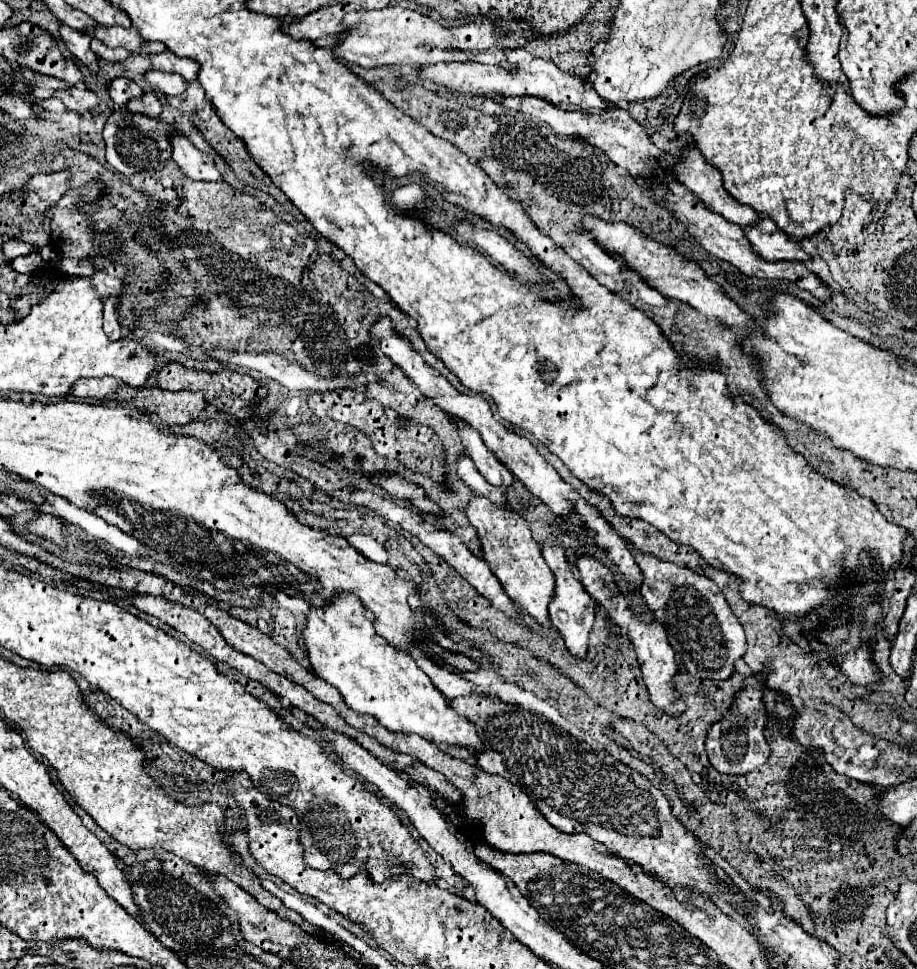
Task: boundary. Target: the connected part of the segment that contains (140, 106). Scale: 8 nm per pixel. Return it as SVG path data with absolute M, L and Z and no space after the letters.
M149 91L149 93L145 93L143 97L129 101L129 103L125 105L125 111L133 113L133 115L139 113L139 115L149 115L149 117L157 119L159 113L161 113L161 101L157 99L157 95L155 95L153 91Z

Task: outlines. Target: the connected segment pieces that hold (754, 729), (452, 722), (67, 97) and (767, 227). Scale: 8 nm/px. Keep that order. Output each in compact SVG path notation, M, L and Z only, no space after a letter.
M749 677L745 681L745 687L735 695L735 703L731 705L731 711L721 721L711 725L707 741L705 741L705 751L707 751L707 757L709 757L711 765L719 773L745 775L745 773L757 769L761 763L767 761L769 743L763 735L767 717L765 717L761 697L763 697L761 677Z
M337 593L327 607L311 607L303 635L313 671L333 685L353 711L373 715L393 733L421 735L435 745L461 745L481 753L483 743L475 727L447 705L443 693L409 655L397 653L375 633L373 613L355 595Z
M71 87L65 91L55 91L53 95L61 99L69 111L77 111L77 113L93 111L99 105L99 97L87 87Z
M759 217L757 223L749 225L743 229L745 237L751 241L753 251L761 257L761 259L769 259L769 261L805 261L809 259L809 255L805 251L801 251L799 243L789 241L789 237L777 229L777 225L771 219Z

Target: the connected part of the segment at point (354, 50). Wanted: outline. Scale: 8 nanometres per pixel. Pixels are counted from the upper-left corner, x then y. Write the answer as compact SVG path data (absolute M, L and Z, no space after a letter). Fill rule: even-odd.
M403 7L355 11L345 15L343 27L345 35L339 39L339 59L361 67L381 67L381 65L403 67L403 65L421 65L421 63L437 63L453 59L471 59L495 65L501 63L507 67L503 49L521 47L525 43L525 37L519 33L501 37L499 33L495 33L493 23L487 19L467 23L455 29L445 29L437 21L421 15L419 11ZM451 51L457 51L461 55L453 55Z

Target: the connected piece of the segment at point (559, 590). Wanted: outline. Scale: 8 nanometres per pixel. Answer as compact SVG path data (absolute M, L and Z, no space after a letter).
M543 545L541 551L543 551L543 559L547 561L547 565L551 567L551 571L555 575L555 595L553 595L553 601L549 603L551 625L555 629L559 629L559 633L563 635L565 645L567 645L571 655L585 657L585 653L587 653L587 635L589 635L589 629L593 627L593 619L595 619L595 601L587 595L587 591L583 589L583 585L579 583L575 573L571 573L565 551L561 547Z

